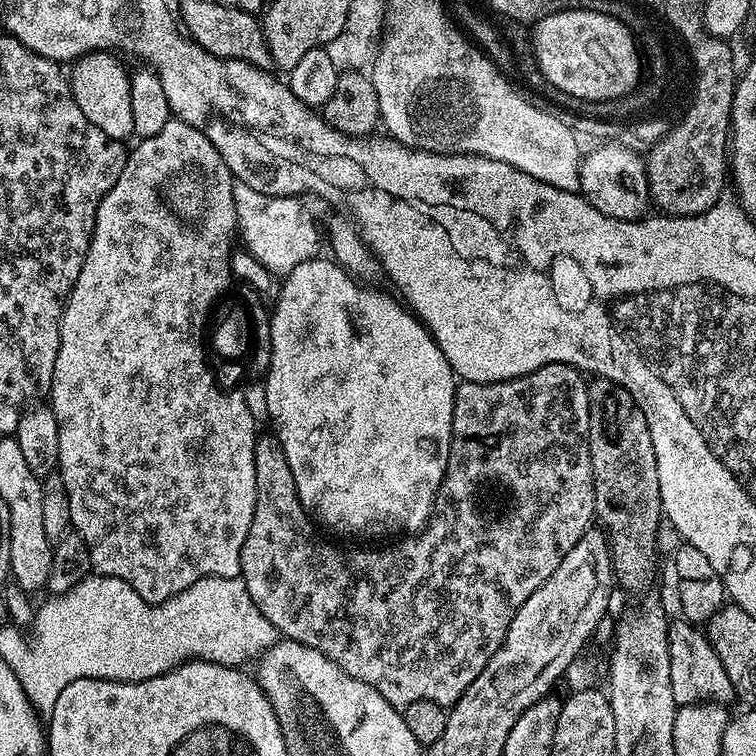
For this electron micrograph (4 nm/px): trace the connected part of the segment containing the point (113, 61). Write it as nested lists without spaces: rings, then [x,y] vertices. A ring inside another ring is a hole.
[[[90,52],[87,56],[81,56],[70,68],[70,83],[74,102],[78,102],[78,110],[86,114],[86,118],[102,134],[106,134],[111,140],[127,141],[127,136],[134,133],[134,114],[130,111],[130,82],[132,81],[129,69],[120,65],[121,57],[107,52]]]

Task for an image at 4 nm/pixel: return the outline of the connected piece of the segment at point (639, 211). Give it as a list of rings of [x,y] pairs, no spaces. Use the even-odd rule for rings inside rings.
[[[613,142],[605,148],[596,148],[585,155],[580,162],[580,192],[602,214],[619,220],[638,220],[649,211],[650,197],[648,194],[648,176],[644,173],[644,160],[639,155],[632,154],[628,158],[628,176],[624,177],[625,149],[619,143]]]

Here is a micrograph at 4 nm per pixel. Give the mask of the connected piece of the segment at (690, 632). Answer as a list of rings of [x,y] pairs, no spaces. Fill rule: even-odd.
[[[683,618],[673,619],[668,626],[670,642],[670,690],[674,690],[674,702],[678,705],[714,703],[731,705],[736,691],[722,666],[722,658],[712,649],[707,635]]]

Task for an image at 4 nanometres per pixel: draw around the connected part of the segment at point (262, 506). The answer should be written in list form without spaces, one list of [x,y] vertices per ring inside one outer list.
[[[547,364],[525,376],[513,380],[499,380],[493,384],[461,383],[456,390],[454,402],[454,418],[452,419],[452,441],[446,474],[440,483],[436,501],[432,507],[430,518],[424,527],[415,534],[405,535],[397,544],[389,548],[360,548],[351,552],[348,548],[335,548],[327,544],[318,531],[317,525],[309,516],[298,498],[298,490],[294,486],[294,474],[290,474],[290,462],[286,462],[286,454],[280,449],[275,435],[257,435],[254,446],[254,482],[256,483],[256,505],[254,506],[254,522],[250,522],[250,534],[246,534],[246,542],[242,546],[242,562],[239,579],[243,580],[254,606],[266,614],[266,618],[281,637],[296,640],[299,644],[318,650],[326,658],[330,658],[350,678],[358,678],[358,682],[366,682],[386,702],[403,710],[412,702],[425,699],[434,702],[442,709],[449,709],[462,698],[466,686],[486,670],[486,662],[494,658],[494,650],[502,646],[502,638],[506,638],[506,630],[510,630],[510,622],[514,622],[514,614],[558,570],[558,562],[570,554],[570,550],[582,538],[586,529],[593,527],[596,507],[594,506],[594,474],[588,449],[588,386],[589,381],[580,369],[568,364]]]

